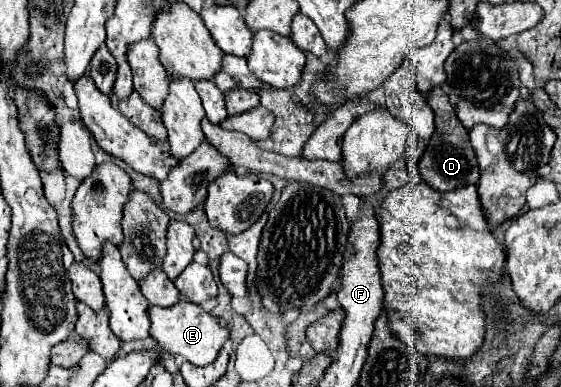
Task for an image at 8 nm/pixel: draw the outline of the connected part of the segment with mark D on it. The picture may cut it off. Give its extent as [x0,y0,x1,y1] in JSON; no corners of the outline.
[418,86,480,192]

